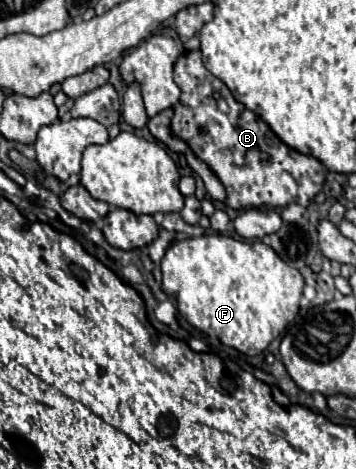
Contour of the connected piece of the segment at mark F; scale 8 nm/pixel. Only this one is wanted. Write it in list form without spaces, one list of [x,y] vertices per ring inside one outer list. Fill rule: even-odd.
[[[201,235],[193,239],[173,241],[163,261],[163,291],[175,301],[179,313],[199,331],[219,337],[221,343],[245,353],[259,355],[267,345],[283,334],[295,321],[299,299],[305,287],[303,275],[289,267],[281,257],[261,241],[237,241],[227,235]]]

